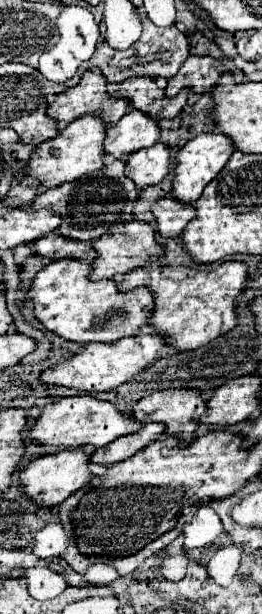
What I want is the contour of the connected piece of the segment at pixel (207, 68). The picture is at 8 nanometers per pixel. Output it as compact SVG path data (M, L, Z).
M190 54L180 66L178 74L168 80L166 96L176 96L182 88L190 88L198 94L210 92L216 86L218 78L224 72L236 74L238 68L232 58L212 58L212 56L194 56Z

